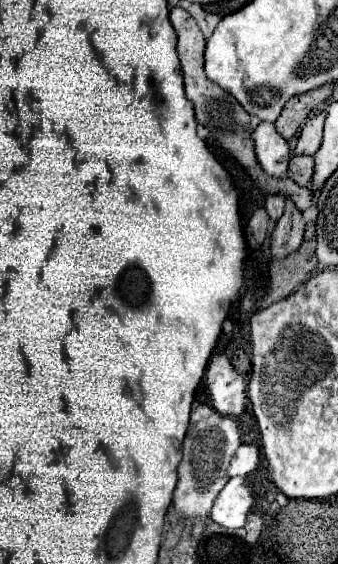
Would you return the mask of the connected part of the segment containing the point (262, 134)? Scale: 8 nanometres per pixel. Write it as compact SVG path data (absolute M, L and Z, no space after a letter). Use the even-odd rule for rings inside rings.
M261 122L255 128L253 140L255 140L257 160L261 162L263 170L269 176L281 178L287 172L287 166L291 160L291 150L289 150L287 140L269 122Z

